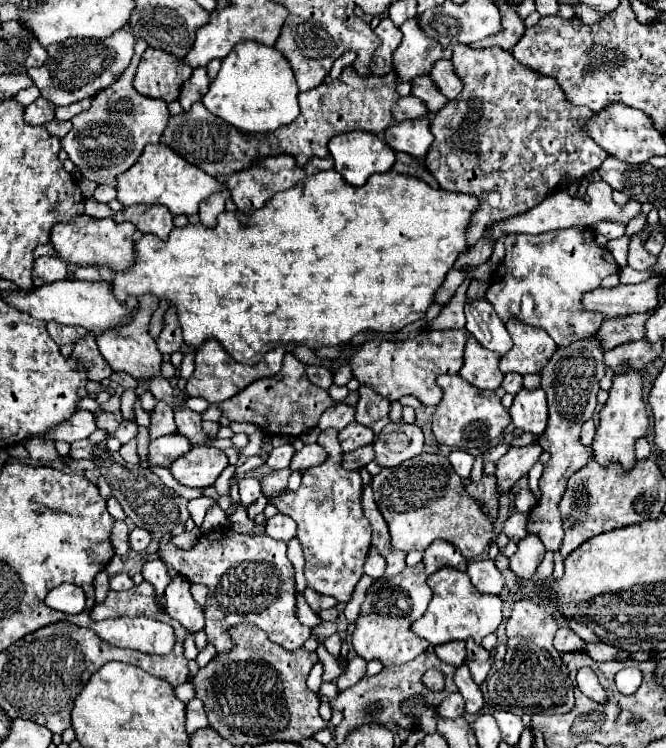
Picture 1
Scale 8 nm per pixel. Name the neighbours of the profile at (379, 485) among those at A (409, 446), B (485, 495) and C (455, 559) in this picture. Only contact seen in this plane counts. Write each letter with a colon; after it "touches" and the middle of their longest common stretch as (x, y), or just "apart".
A: touches (403, 460)
B: touches (478, 501)
C: touches (451, 545)

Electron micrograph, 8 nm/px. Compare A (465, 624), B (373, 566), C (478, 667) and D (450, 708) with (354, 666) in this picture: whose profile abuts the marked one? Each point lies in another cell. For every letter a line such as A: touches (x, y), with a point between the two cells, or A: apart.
A: apart
B: apart
C: apart
D: apart

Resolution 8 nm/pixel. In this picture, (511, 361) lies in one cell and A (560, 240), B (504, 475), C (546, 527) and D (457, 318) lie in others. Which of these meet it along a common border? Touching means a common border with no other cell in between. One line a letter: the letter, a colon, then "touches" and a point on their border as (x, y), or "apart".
A: touches (535, 326)
B: apart
C: touches (548, 359)
D: apart

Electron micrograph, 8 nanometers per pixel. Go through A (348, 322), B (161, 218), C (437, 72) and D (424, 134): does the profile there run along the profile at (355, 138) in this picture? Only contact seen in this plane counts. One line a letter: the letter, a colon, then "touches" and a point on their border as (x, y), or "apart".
A: touches (364, 183)
B: apart
C: apart
D: touches (388, 143)

